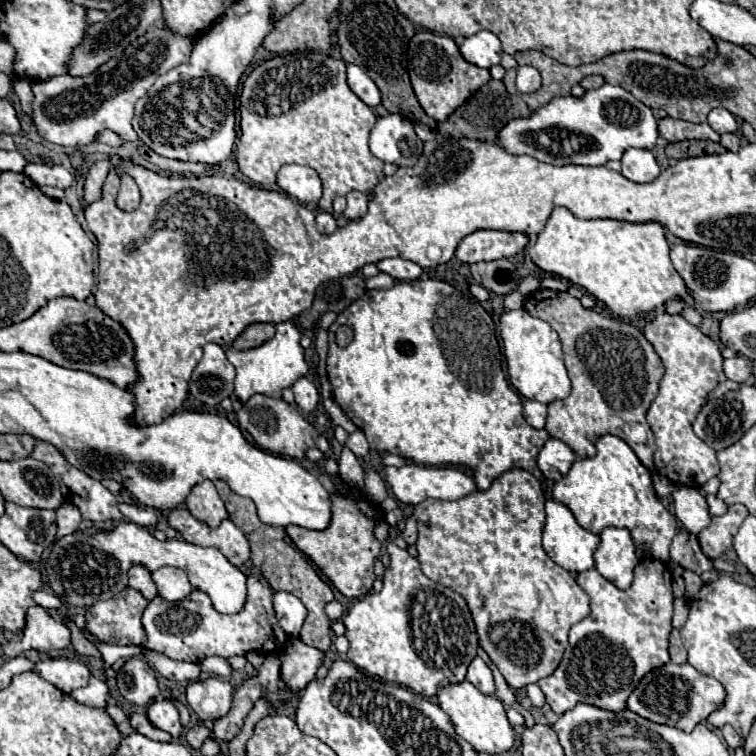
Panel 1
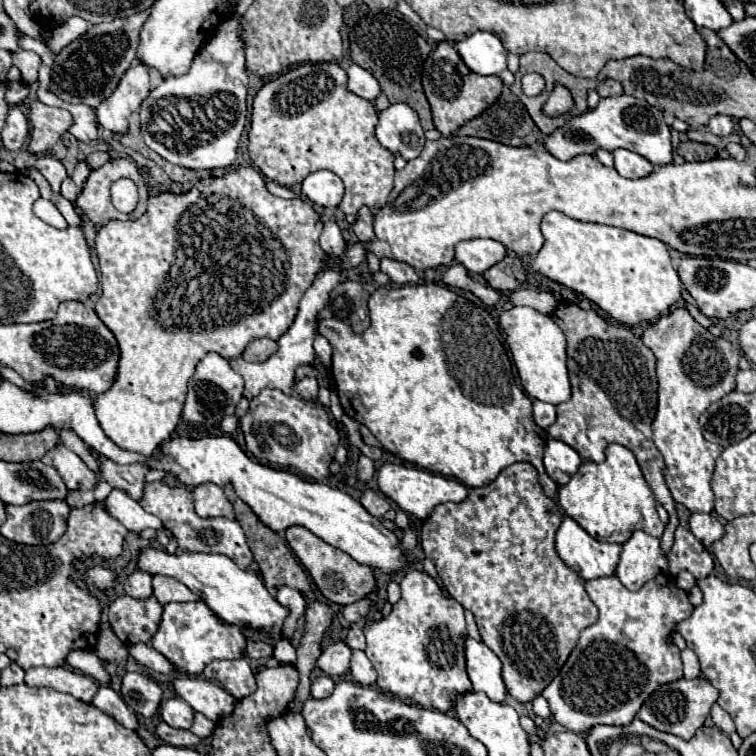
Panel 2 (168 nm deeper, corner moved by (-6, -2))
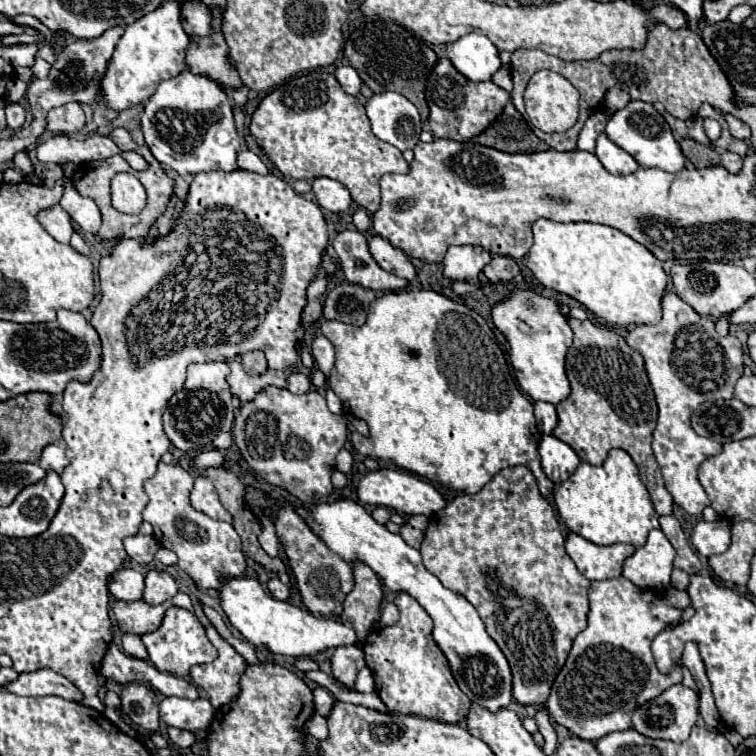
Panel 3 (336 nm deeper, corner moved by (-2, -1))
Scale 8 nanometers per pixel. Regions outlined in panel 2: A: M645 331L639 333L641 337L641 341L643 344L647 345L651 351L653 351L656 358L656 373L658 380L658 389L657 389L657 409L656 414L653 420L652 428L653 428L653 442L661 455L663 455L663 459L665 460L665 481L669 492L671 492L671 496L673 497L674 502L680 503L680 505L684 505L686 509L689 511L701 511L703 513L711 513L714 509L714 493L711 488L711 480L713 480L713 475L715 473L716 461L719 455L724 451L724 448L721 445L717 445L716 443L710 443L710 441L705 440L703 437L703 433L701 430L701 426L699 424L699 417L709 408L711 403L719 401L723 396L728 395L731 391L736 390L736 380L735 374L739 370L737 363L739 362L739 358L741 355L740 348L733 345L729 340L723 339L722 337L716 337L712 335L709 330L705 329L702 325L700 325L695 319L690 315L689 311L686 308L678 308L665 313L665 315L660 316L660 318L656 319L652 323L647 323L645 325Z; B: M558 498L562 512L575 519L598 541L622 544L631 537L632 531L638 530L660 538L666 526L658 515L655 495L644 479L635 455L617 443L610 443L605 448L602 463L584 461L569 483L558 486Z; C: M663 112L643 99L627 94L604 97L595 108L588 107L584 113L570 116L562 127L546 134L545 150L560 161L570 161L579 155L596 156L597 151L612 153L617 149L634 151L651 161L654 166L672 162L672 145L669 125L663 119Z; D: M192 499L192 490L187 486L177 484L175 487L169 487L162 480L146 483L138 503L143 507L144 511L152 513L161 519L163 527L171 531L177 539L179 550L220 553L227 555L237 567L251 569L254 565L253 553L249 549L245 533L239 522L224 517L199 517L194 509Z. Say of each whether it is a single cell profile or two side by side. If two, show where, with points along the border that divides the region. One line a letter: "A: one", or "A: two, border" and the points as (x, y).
A: one
B: one
C: one
D: one

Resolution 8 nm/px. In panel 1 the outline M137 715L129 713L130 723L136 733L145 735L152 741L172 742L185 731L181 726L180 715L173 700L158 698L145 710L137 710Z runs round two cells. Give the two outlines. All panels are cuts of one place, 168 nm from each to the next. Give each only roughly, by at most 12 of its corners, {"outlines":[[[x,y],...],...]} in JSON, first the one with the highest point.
{"outlines":[[[159,697],[144,711],[174,739],[185,731],[173,700]],[[145,711],[129,713],[136,733],[152,741],[172,742],[170,733],[152,725]]]}

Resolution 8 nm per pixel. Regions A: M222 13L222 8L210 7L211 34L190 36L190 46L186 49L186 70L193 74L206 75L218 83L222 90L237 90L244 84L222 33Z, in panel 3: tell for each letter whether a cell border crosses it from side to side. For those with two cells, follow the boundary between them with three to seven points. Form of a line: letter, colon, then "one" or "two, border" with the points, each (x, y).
A: one

